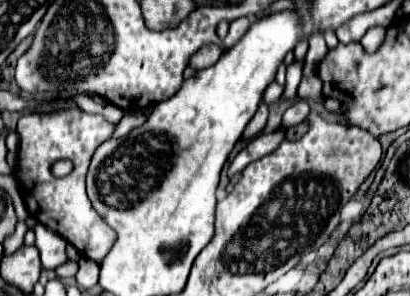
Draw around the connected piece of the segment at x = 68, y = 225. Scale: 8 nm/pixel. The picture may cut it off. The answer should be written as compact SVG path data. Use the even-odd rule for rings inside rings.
M80 108L52 112L52 114L24 114L18 120L18 130L16 130L20 134L16 172L18 178L22 178L20 192L30 216L34 216L36 222L52 228L72 246L76 246L76 250L84 258L90 258L94 262L102 262L102 258L108 254L110 246L114 244L116 234L92 208L86 196L84 178L94 150L104 140L110 138L112 130L114 124L106 122L100 114L86 114ZM56 160L72 160L74 170L64 178L52 176L50 166Z

